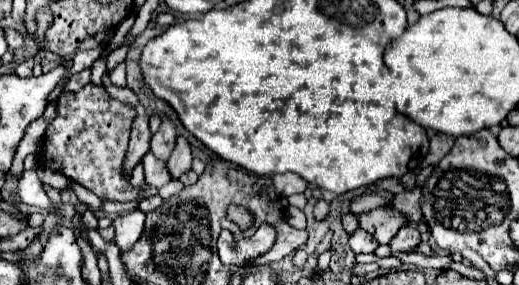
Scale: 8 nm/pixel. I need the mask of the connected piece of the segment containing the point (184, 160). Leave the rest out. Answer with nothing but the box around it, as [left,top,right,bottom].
[167,136,191,178]

